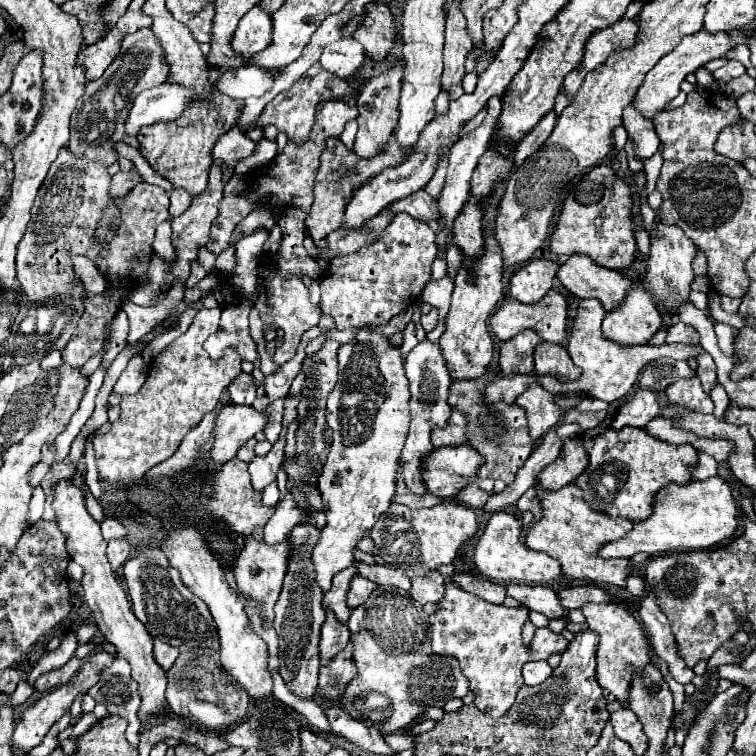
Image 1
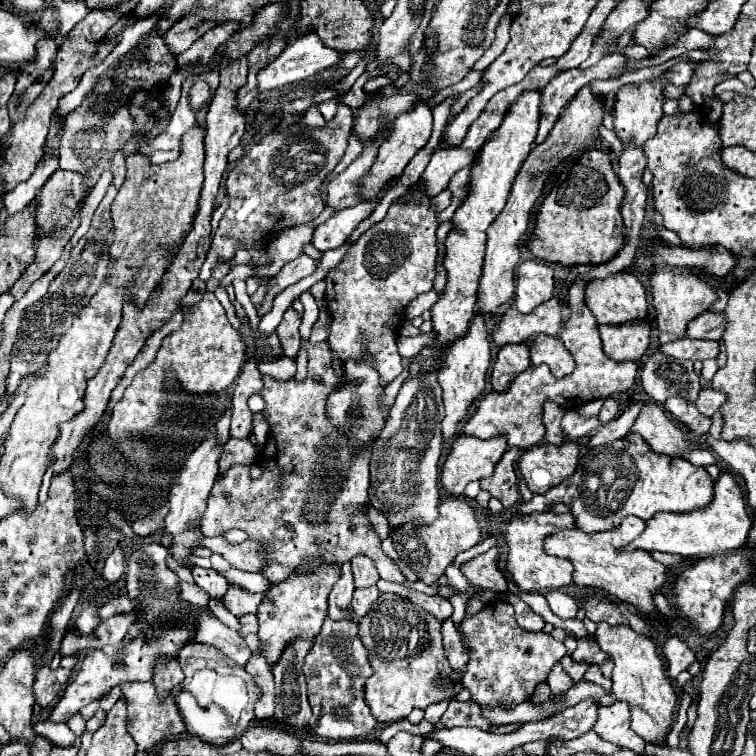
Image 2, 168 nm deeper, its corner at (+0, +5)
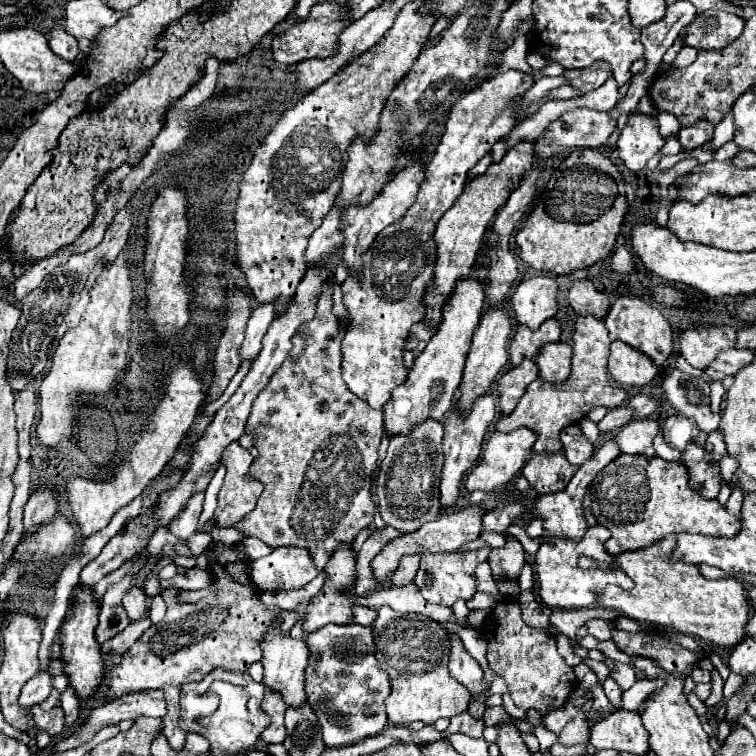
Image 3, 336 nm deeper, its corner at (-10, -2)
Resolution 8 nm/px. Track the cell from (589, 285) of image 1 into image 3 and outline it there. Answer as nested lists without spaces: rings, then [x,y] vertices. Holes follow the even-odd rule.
[[[616,295],[612,301],[612,307],[604,319],[604,325],[610,333],[610,341],[624,341],[640,351],[644,351],[658,367],[664,367],[668,355],[672,353],[672,331],[670,323],[662,317],[658,309],[654,309],[650,303],[646,303],[638,295]]]

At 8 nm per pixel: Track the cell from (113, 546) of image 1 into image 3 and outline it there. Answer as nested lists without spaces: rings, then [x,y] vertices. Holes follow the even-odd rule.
[[[132,585],[132,587],[126,591],[126,595],[124,595],[124,599],[122,599],[122,605],[124,605],[128,617],[130,617],[132,621],[138,621],[138,619],[144,615],[144,611],[146,611],[146,595],[144,595],[142,587]]]

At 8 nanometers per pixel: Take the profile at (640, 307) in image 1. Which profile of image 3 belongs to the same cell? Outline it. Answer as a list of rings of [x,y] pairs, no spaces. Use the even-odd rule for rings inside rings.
[[[614,341],[610,347],[608,371],[618,385],[638,387],[638,385],[650,383],[658,373],[658,367],[642,351],[630,347],[628,343]]]

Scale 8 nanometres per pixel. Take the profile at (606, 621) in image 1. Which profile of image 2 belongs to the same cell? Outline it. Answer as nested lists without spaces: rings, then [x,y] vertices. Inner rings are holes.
[[[606,622],[598,624],[596,642],[604,652],[608,652],[614,658],[612,694],[618,700],[628,702],[632,714],[632,730],[654,746],[666,746],[666,738],[670,734],[678,706],[678,694],[672,686],[672,680],[666,676],[662,658],[658,656],[654,642],[646,636],[636,634],[628,626],[608,626]]]

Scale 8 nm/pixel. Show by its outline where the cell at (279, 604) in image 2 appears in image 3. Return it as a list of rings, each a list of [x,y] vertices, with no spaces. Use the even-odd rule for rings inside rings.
[[[272,621],[266,629],[266,639],[262,639],[262,665],[264,665],[264,685],[282,693],[286,705],[298,707],[304,703],[304,671],[308,667],[310,651],[306,639],[294,639],[290,633],[282,633],[280,623]]]

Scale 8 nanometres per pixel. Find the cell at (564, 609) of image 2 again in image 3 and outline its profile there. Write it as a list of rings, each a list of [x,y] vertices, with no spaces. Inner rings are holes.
[[[590,619],[586,621],[586,627],[588,627],[588,633],[600,641],[604,639],[610,639],[610,629],[612,629],[612,623],[604,621],[604,619]]]

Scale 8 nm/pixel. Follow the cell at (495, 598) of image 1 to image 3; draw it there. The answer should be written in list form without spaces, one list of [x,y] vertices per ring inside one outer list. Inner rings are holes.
[[[510,537],[502,549],[490,551],[488,561],[494,581],[516,581],[524,569],[526,555],[522,545],[514,537]]]

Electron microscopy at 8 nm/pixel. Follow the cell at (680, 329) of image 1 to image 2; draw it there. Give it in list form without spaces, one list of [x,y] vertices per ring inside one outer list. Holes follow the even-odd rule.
[[[702,314],[688,324],[688,338],[702,340],[722,340],[726,328],[726,316],[722,314]]]

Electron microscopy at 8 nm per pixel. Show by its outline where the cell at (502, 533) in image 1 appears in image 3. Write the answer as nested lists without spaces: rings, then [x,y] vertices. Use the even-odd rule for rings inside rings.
[[[602,525],[588,527],[586,535],[580,541],[572,541],[566,537],[550,537],[550,539],[544,537],[536,553],[536,563],[534,563],[534,569],[538,571],[538,579],[540,579],[540,585],[538,585],[540,601],[552,609],[580,609],[580,607],[594,605],[596,603],[594,593],[610,583],[622,585],[624,589],[634,587],[624,571],[600,571],[600,569],[578,567],[576,563],[578,555],[588,555],[600,561],[610,561],[610,555],[604,549],[604,541],[608,537],[610,537],[610,531]]]

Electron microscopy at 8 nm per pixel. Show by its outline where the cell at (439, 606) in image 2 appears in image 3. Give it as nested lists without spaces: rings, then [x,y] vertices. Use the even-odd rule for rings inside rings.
[[[448,631],[450,641],[452,641],[452,651],[450,651],[450,673],[454,679],[458,679],[464,687],[468,687],[470,693],[482,693],[486,691],[486,683],[482,681],[482,669],[478,665],[476,659],[470,657],[470,653],[466,651],[462,639],[458,637],[458,633]]]

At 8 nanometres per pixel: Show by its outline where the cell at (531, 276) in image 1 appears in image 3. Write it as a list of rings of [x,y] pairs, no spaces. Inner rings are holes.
[[[538,275],[518,283],[510,305],[518,323],[538,329],[546,319],[554,317],[558,311],[556,303],[558,283],[548,275]]]

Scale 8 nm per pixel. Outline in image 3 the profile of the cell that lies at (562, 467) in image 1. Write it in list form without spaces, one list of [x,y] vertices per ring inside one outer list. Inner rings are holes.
[[[550,453],[550,455],[534,455],[524,465],[522,475],[528,479],[528,483],[538,495],[546,495],[564,491],[570,479],[574,477],[574,471],[578,471],[578,467],[568,463],[562,453]]]

